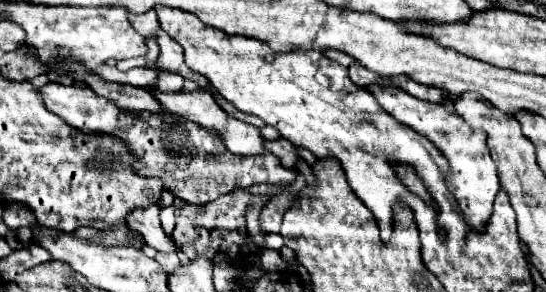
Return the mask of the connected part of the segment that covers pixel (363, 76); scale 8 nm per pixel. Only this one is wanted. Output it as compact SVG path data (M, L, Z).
M329 52L329 58L335 60L335 62L339 62L339 64L343 64L343 66L347 68L347 72L349 72L351 82L355 82L355 84L361 86L361 88L365 88L365 86L369 86L369 84L377 84L377 82L383 80L383 78L379 78L379 74L371 74L371 70L363 70L363 66L359 66L359 62L355 62L355 60L353 60L351 56L347 56L347 54Z

